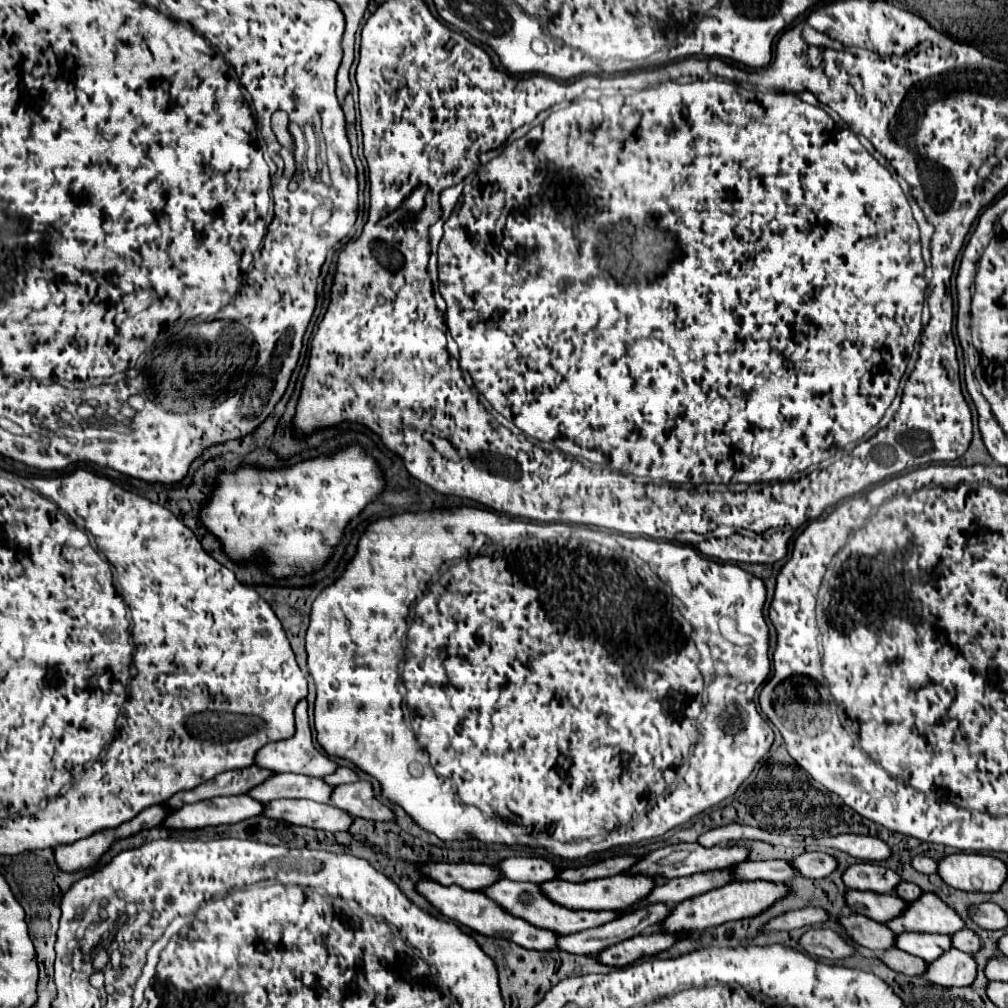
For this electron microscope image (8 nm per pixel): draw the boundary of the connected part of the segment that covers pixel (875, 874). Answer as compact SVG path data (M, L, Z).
M855 863L843 873L843 883L849 889L875 891L875 893L895 893L901 877L885 867L871 863Z

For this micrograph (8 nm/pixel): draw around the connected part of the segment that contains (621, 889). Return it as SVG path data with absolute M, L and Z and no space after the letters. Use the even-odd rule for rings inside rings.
M613 875L613 877L605 877L605 879L593 879L593 881L585 881L585 883L569 883L569 881L561 881L561 879L553 879L549 883L541 883L541 891L545 891L545 895L549 895L549 899L553 899L553 903L561 903L561 907L573 907L573 909L593 909L593 911L619 911L625 907L631 907L633 903L637 903L639 899L643 899L645 895L651 893L651 889L657 885L655 879L649 879L645 875Z

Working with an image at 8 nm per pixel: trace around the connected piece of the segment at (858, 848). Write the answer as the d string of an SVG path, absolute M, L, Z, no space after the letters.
M865 835L825 837L825 839L817 839L815 845L817 847L833 847L855 859L863 859L863 861L883 861L891 853L889 847L881 839L865 837Z

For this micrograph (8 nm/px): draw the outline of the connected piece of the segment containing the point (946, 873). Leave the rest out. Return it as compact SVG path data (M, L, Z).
M955 853L937 861L937 873L953 889L993 893L1003 885L1007 867L989 855Z

